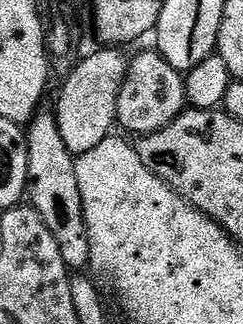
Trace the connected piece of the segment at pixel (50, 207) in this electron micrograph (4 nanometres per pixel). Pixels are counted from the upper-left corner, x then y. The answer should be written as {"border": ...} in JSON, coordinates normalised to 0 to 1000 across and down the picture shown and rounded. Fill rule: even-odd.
{"border":[[[156,343],[107,398],[115,441],[115,586],[119,630],[181,676],[198,713],[247,750],[247,787],[292,833],[337,836],[370,815],[362,701],[346,676],[346,627],[329,614],[329,565],[313,552],[313,485],[280,466],[247,417],[235,358],[218,346]]]}

